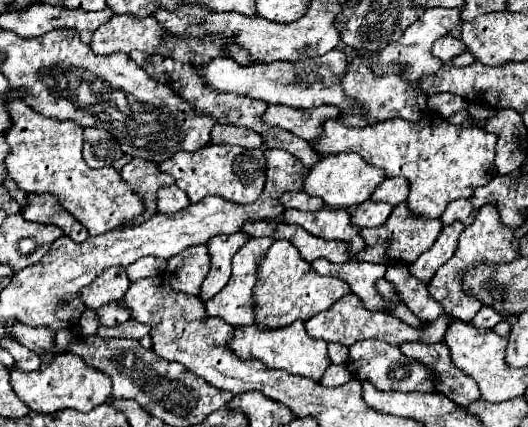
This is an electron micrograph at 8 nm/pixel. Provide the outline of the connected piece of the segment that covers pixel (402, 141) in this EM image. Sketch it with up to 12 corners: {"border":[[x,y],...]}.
{"border":[[440,115],[324,123],[316,153],[354,151],[412,183],[438,219],[496,175],[498,137]]}

